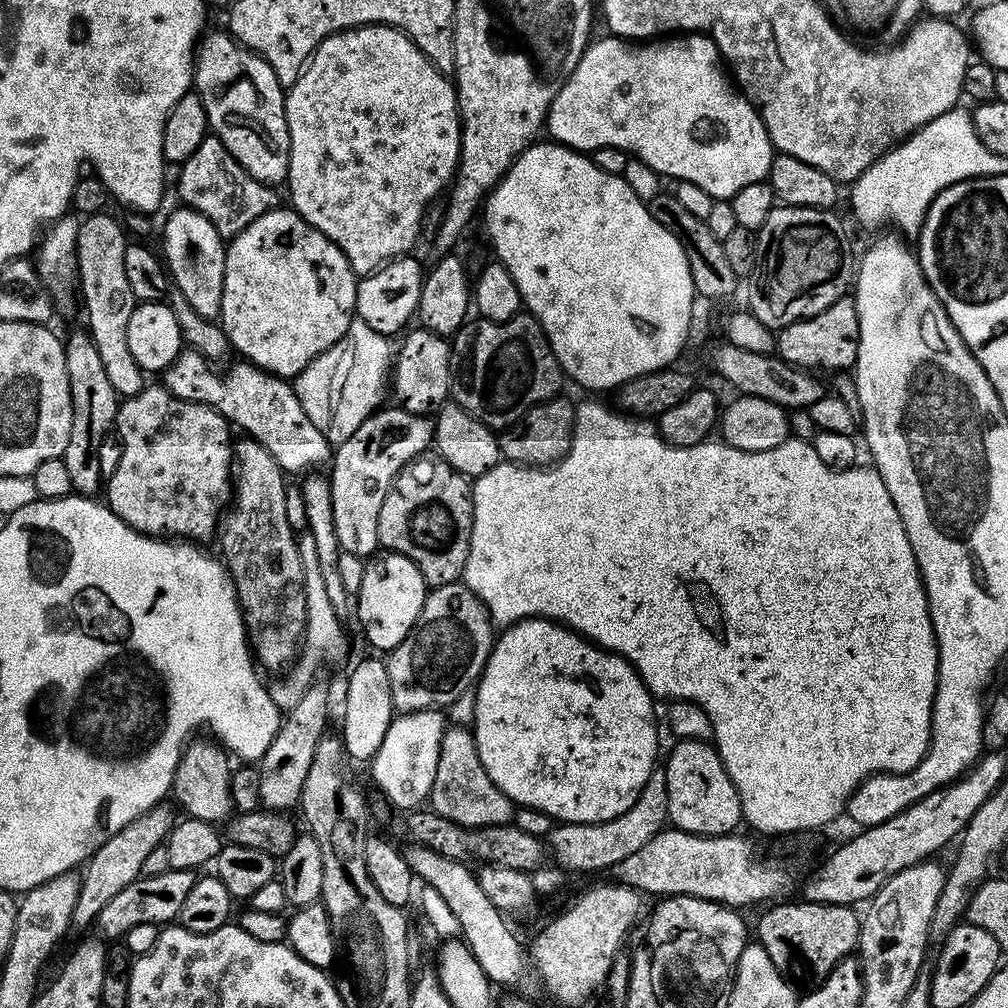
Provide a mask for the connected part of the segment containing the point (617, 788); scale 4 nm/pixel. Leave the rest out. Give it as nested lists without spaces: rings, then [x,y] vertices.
[[[529,618],[518,620],[503,629],[504,632],[495,637],[492,652],[484,664],[484,671],[480,673],[479,680],[474,685],[476,705],[472,711],[472,737],[476,739],[478,758],[482,758],[482,766],[486,774],[512,799],[513,805],[521,809],[533,808],[550,816],[553,821],[565,824],[593,824],[594,822],[607,822],[610,818],[618,818],[638,798],[638,794],[646,786],[652,776],[656,764],[656,716],[652,713],[654,697],[648,687],[640,681],[640,676],[633,670],[631,664],[623,656],[609,652],[585,640],[578,632],[557,624],[555,620],[541,620]]]

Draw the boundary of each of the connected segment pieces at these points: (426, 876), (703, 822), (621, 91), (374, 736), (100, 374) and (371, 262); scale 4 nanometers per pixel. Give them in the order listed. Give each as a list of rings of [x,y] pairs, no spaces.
[[[408,846],[403,849],[403,854],[413,873],[422,878],[425,885],[438,890],[450,906],[451,913],[458,918],[462,940],[467,944],[478,966],[486,973],[493,985],[512,984],[524,972],[526,964],[526,948],[520,945],[518,937],[512,933],[512,928],[507,924],[499,908],[486,898],[479,879],[471,872],[467,863],[451,860],[429,848]]]
[[[676,740],[668,761],[663,761],[671,827],[695,836],[727,836],[742,824],[740,795],[720,760],[720,753],[703,740]]]
[[[611,34],[605,35],[605,40],[593,39],[581,54],[577,68],[570,74],[568,81],[562,86],[560,93],[554,98],[546,121],[546,132],[551,139],[565,148],[574,148],[578,152],[591,154],[598,148],[623,148],[625,152],[634,154],[644,164],[649,164],[656,172],[664,176],[673,176],[673,181],[694,182],[694,186],[702,186],[706,194],[717,200],[731,200],[742,186],[750,186],[754,182],[767,177],[774,149],[766,134],[766,126],[760,121],[760,114],[752,103],[738,91],[737,85],[730,79],[725,65],[722,63],[720,51],[716,49],[710,37],[703,34],[676,34],[671,38],[660,38],[655,42],[629,42]]]
[[[366,658],[360,661],[350,672],[344,698],[344,722],[340,737],[344,743],[345,753],[352,759],[369,761],[382,740],[395,713],[387,663],[383,660]]]
[[[80,330],[80,332],[72,332],[66,336],[64,353],[66,354],[66,374],[70,382],[70,398],[72,399],[72,425],[70,426],[70,442],[66,442],[66,450],[62,459],[66,462],[66,471],[70,473],[70,486],[73,493],[95,497],[96,491],[99,488],[101,491],[106,480],[106,468],[104,472],[103,466],[100,465],[100,443],[103,442],[107,432],[113,431],[121,401],[116,395],[114,386],[110,386],[110,381],[106,378],[106,370],[102,367],[102,358],[87,331]]]
[[[366,24],[362,28],[349,28],[347,32],[335,32],[321,42],[311,60],[304,66],[300,77],[287,89],[284,105],[286,122],[290,130],[290,166],[286,189],[292,195],[291,207],[314,230],[326,234],[346,254],[352,271],[363,278],[369,272],[383,268],[385,263],[413,251],[416,239],[420,236],[420,223],[424,220],[424,211],[432,204],[436,195],[449,187],[456,175],[460,163],[460,109],[456,106],[456,90],[453,81],[432,65],[430,58],[418,50],[418,46],[399,28],[390,28],[386,24]]]

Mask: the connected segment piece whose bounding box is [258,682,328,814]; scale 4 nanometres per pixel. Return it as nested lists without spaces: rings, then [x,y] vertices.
[[[315,682],[306,690],[298,706],[286,713],[275,738],[258,761],[260,800],[265,809],[284,814],[292,810],[288,808],[295,809],[299,805],[306,774],[310,774],[310,762],[314,762],[314,750],[321,736],[325,735],[327,724],[328,688]]]

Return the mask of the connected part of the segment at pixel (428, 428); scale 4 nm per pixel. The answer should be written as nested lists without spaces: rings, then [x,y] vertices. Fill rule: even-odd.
[[[399,406],[391,407],[381,407],[371,416],[367,416],[362,426],[358,426],[358,430],[354,430],[350,438],[346,438],[346,442],[335,445],[334,455],[330,460],[334,534],[337,535],[341,553],[347,555],[349,552],[352,556],[368,558],[380,548],[378,514],[382,514],[382,502],[386,502],[386,494],[394,478],[411,460],[425,455],[434,444],[434,424],[429,417],[410,414]]]

